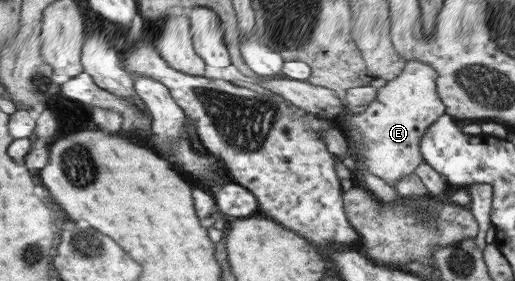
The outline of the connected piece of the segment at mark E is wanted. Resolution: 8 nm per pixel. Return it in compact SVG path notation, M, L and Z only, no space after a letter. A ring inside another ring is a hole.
M408 60L403 72L396 74L395 78L389 79L383 87L377 88L376 96L369 102L367 108L362 113L352 115L350 118L349 126L353 127L361 138L361 146L359 146L359 140L354 146L361 147L365 169L387 185L394 183L395 186L403 177L414 174L415 167L423 161L420 150L423 133L428 132L431 125L435 124L435 121L446 112L446 107L438 97L438 90L434 84L436 76L437 73L431 66L421 61Z

